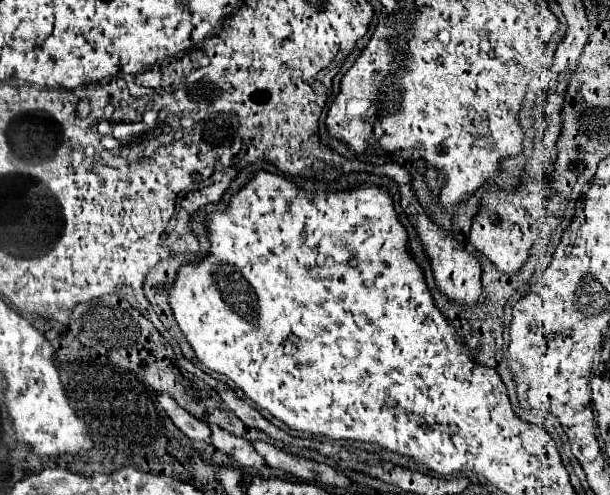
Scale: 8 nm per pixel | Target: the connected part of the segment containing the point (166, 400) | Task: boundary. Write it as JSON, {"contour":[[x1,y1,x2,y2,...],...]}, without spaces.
{"contour":[[158,394,158,402,162,404,162,408,166,410,166,414,170,416,170,420,192,440,198,442,206,442,210,444,210,428,206,422,200,422,198,418,194,418,192,414,188,414,184,408,180,408,176,404,174,398,166,396,166,394]]}

